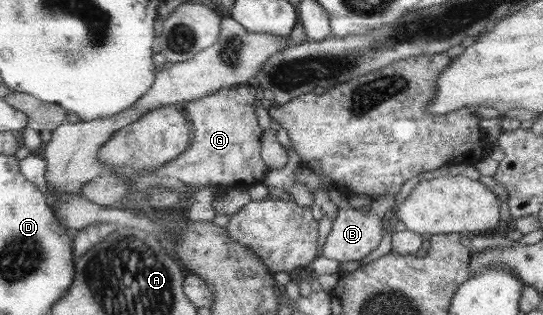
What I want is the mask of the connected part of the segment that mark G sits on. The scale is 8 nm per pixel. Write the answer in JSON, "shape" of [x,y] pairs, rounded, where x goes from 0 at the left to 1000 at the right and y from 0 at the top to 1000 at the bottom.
{"shape":[[[455,270],[422,283],[409,279],[376,311],[350,317],[343,337],[343,365],[350,368],[350,384],[361,400],[357,451],[331,495],[306,517],[284,549],[297,562],[328,568],[341,587],[365,597],[427,584],[455,597],[471,581],[484,581],[497,533],[492,533],[481,498],[481,435],[486,432],[486,416],[475,397],[471,368],[471,337],[477,330],[471,298],[471,276]]]}

